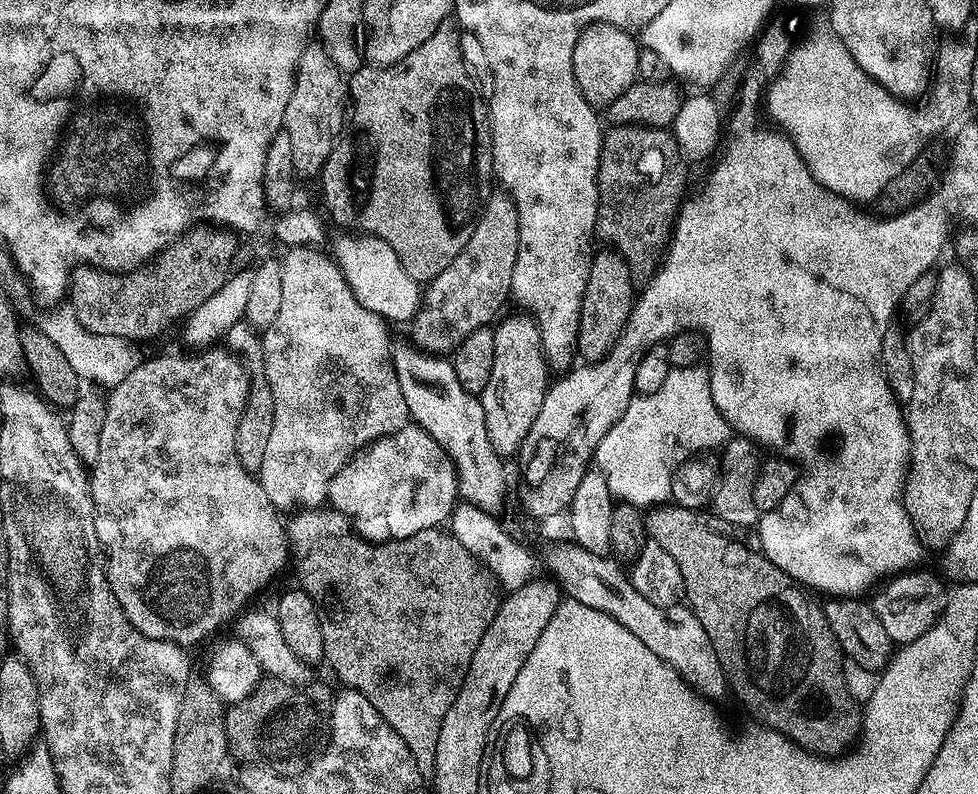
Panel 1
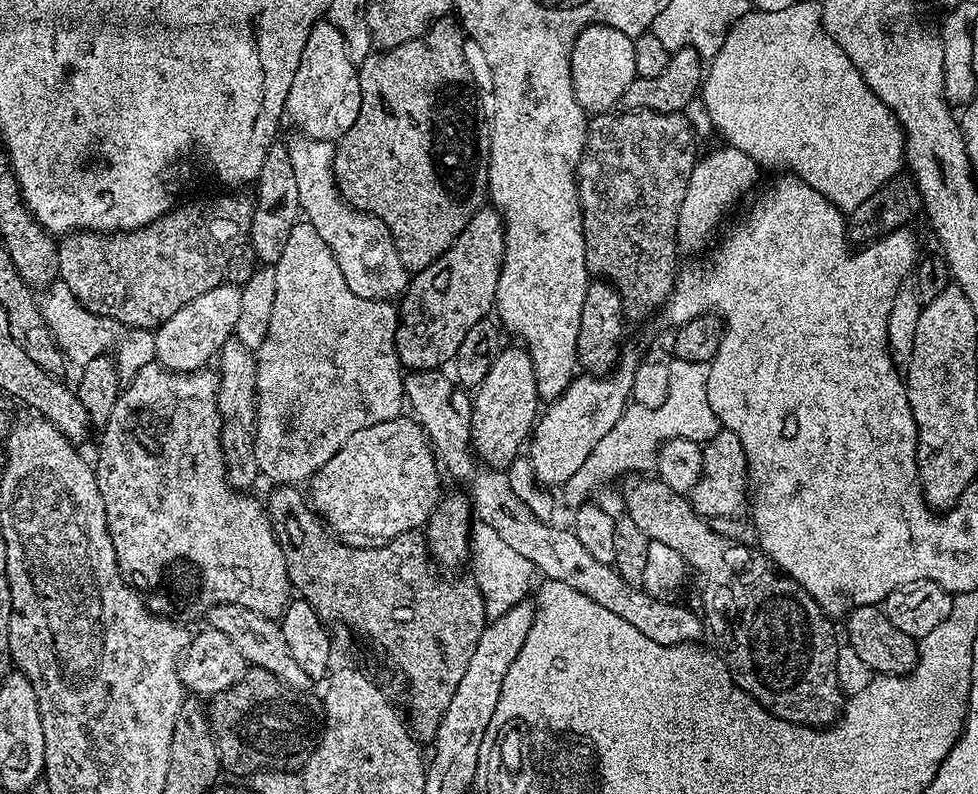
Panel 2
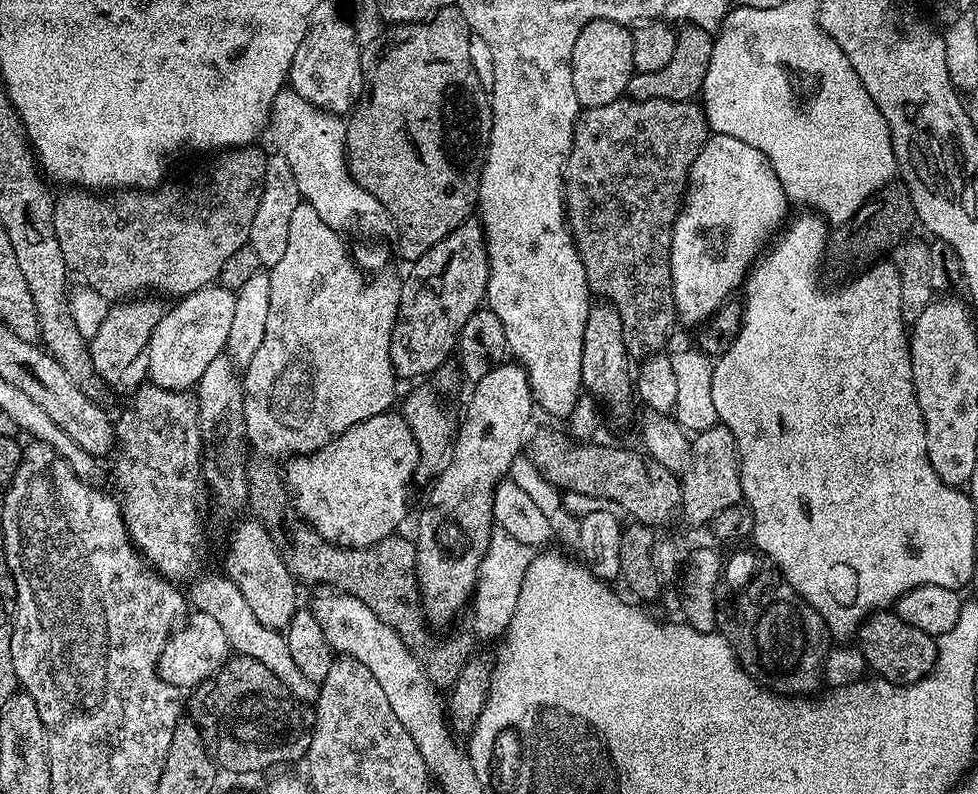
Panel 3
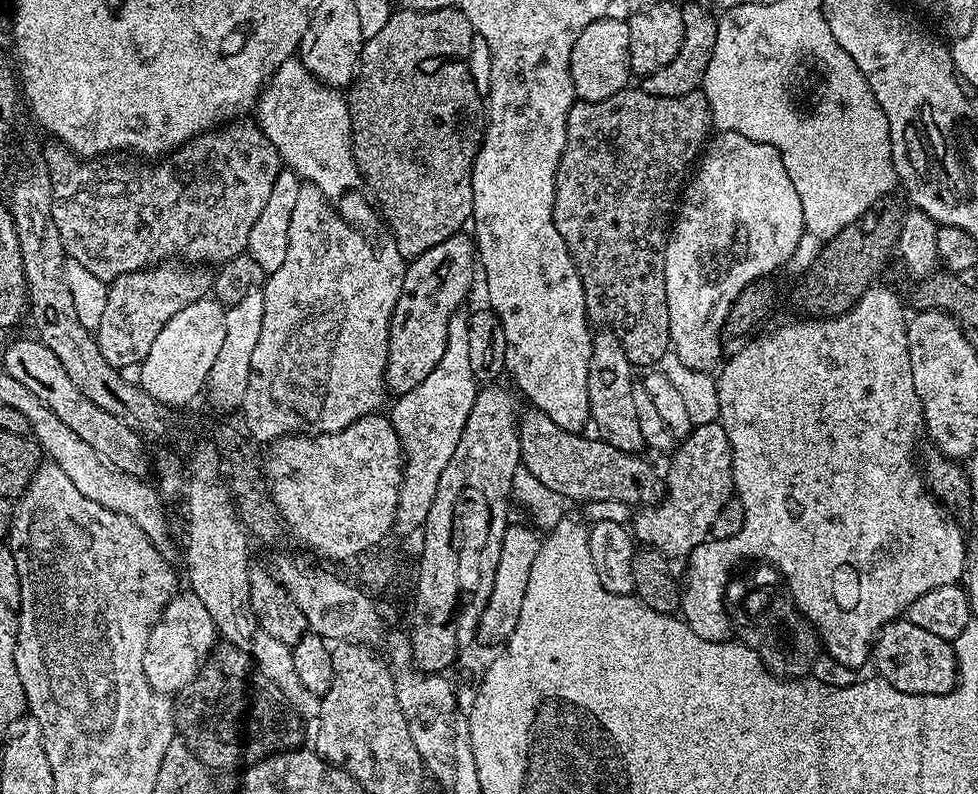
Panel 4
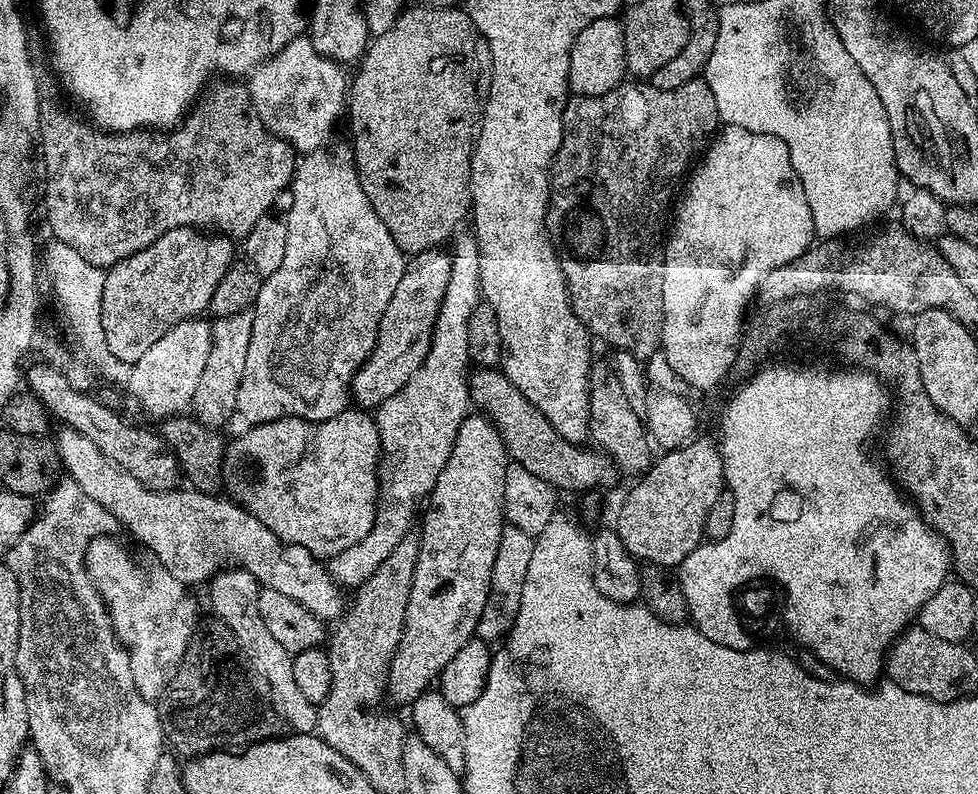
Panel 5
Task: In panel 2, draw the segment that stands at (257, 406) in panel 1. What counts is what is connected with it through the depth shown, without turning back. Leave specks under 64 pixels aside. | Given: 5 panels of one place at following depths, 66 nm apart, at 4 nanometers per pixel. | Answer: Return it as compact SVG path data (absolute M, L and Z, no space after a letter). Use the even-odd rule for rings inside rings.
M235 338L228 340L220 347L218 353L218 375L220 385L216 395L216 405L220 411L220 445L224 455L224 473L228 476L228 485L237 490L251 489L251 484L258 480L260 467L254 454L256 445L256 352L242 346L242 342Z

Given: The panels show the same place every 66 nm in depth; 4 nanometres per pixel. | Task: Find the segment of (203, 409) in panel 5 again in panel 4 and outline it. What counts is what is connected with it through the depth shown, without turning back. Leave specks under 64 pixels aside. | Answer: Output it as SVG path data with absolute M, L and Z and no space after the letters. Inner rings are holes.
M255 290L247 294L238 305L229 307L225 311L226 318L226 338L222 338L222 346L218 350L218 358L214 358L214 366L208 375L206 385L206 396L212 399L212 404L216 408L236 408L239 409L244 403L246 386L250 382L250 358L254 358L254 346L258 346L258 333L262 331L262 310L264 309L263 291Z

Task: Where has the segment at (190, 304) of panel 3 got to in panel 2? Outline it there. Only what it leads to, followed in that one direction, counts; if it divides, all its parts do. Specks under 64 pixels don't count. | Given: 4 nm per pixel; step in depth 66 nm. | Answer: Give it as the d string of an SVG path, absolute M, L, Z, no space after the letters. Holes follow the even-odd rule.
M227 282L194 298L194 302L186 302L174 318L155 329L156 360L169 372L197 372L209 363L211 356L213 359L219 353L225 342L233 339L241 310L240 288Z

